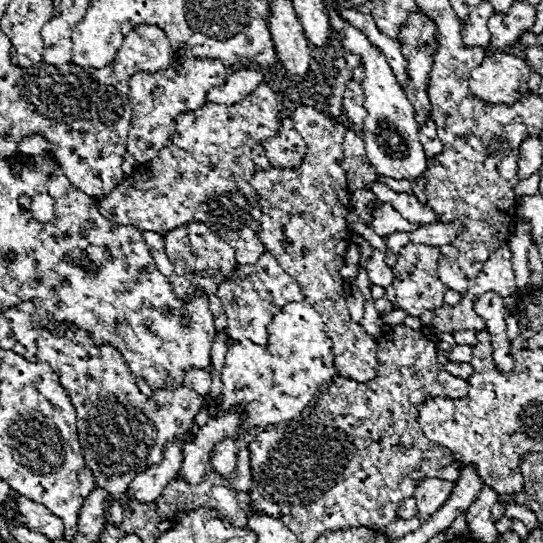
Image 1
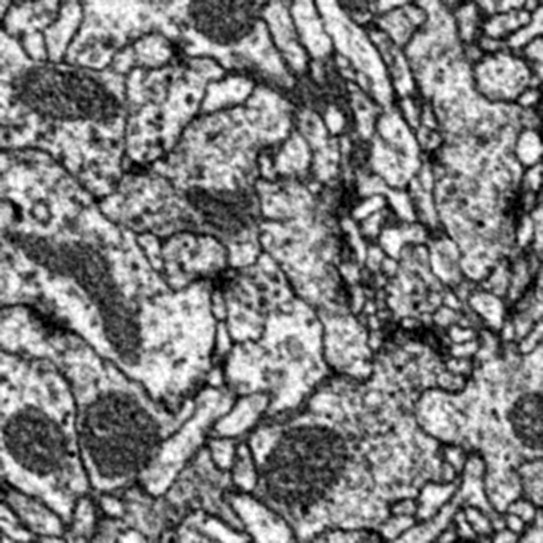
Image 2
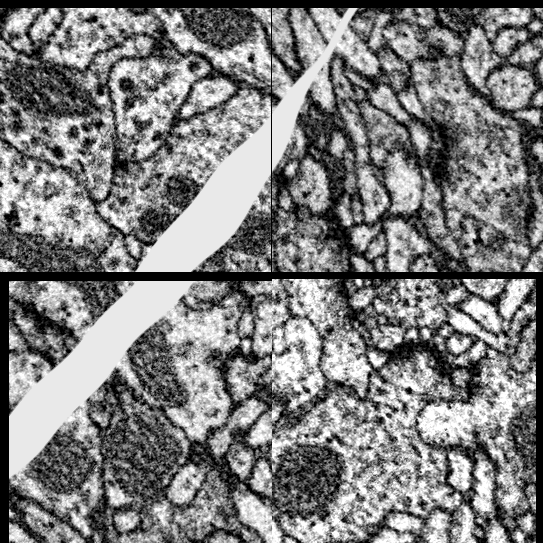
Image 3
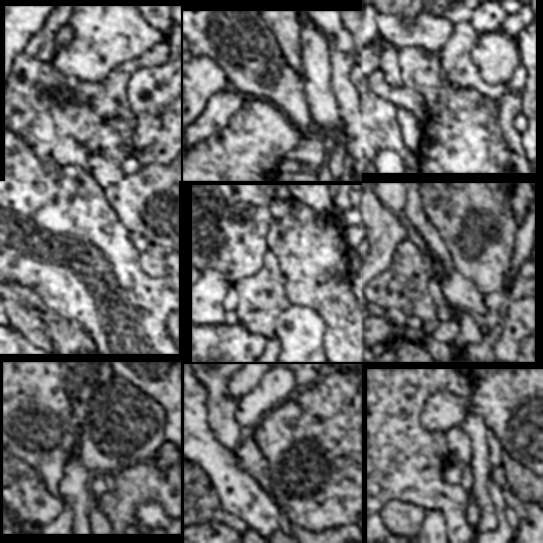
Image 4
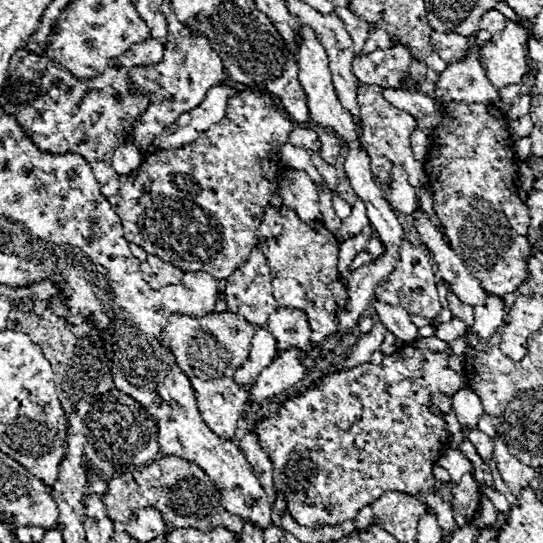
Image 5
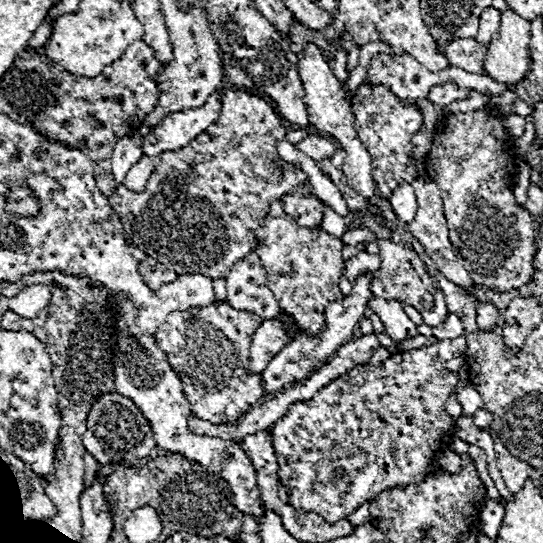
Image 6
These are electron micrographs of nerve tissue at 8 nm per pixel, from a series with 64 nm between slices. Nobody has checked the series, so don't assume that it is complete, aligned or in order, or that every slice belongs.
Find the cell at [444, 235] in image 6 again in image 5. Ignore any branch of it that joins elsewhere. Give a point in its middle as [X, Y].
[453, 271]

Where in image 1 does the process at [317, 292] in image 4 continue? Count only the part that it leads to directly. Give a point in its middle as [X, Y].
[304, 210]

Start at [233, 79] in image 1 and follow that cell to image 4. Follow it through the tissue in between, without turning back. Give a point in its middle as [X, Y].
[223, 105]

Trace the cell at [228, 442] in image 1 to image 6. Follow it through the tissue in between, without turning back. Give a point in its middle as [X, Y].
[209, 346]

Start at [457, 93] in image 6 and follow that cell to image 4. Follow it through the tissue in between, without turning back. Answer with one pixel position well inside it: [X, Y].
[458, 67]

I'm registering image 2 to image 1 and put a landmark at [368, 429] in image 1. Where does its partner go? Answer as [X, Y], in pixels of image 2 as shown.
[368, 429]

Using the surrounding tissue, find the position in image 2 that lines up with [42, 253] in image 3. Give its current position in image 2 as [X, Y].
[46, 247]

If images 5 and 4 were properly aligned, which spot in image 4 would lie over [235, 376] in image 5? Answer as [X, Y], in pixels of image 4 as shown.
[237, 377]

